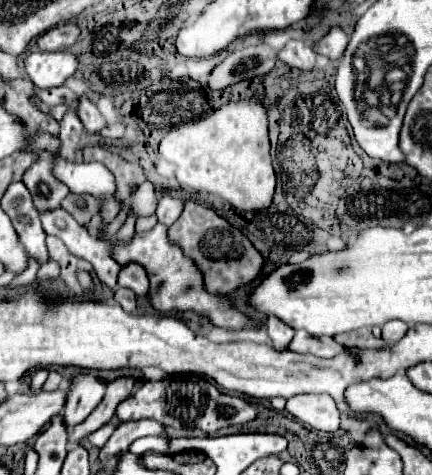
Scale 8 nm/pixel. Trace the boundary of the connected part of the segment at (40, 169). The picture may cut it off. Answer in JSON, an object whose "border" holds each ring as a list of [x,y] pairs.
{"border":[[[52,159],[36,161],[22,177],[24,185],[32,193],[38,211],[60,207],[60,201],[70,193],[70,189],[54,177],[52,167],[54,167]]]}

